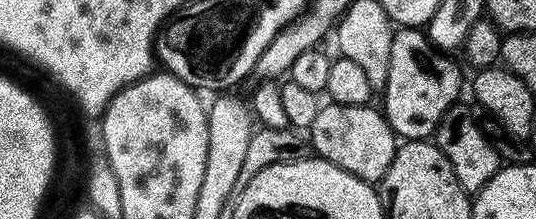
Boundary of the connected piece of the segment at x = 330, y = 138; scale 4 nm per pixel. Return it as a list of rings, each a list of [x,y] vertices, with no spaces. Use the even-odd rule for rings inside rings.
[[[321,104],[318,119],[314,119],[310,130],[310,149],[319,160],[334,163],[334,167],[363,181],[378,183],[394,159],[398,138],[388,126],[383,112],[372,108],[371,104]]]

